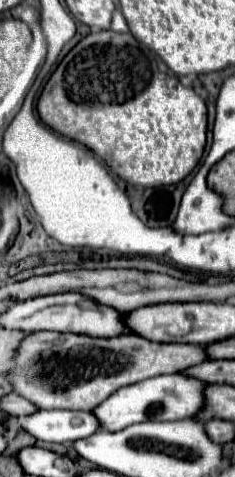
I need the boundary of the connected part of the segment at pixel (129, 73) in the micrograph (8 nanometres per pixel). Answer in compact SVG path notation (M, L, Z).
M94 31L88 37L84 37L58 65L58 69L52 73L50 81L46 83L40 99L38 99L38 115L40 119L52 127L54 131L62 133L64 137L70 137L74 141L84 143L88 149L92 149L96 155L100 155L104 161L108 161L110 169L124 181L132 185L142 185L142 187L158 187L158 185L174 185L180 183L186 175L192 173L192 169L200 163L206 147L206 131L208 131L208 109L204 99L192 89L184 87L180 79L184 76L176 76L169 68L168 72L160 71L159 62L162 59L154 52L150 51L146 45L142 45L138 39L134 39L130 33L116 33L116 31Z

